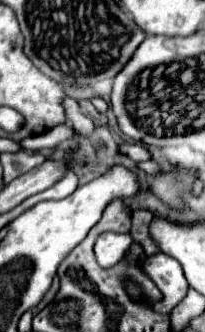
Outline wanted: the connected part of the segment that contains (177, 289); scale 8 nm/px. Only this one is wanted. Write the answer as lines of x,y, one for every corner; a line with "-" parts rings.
155,253
141,263
141,269
143,269
143,273
147,273
147,277
151,277
151,281
163,293
163,299
155,304
155,311
170,314
173,307
179,301
183,301
183,297
187,295
187,289
189,289
185,277
183,277
181,265
173,257

